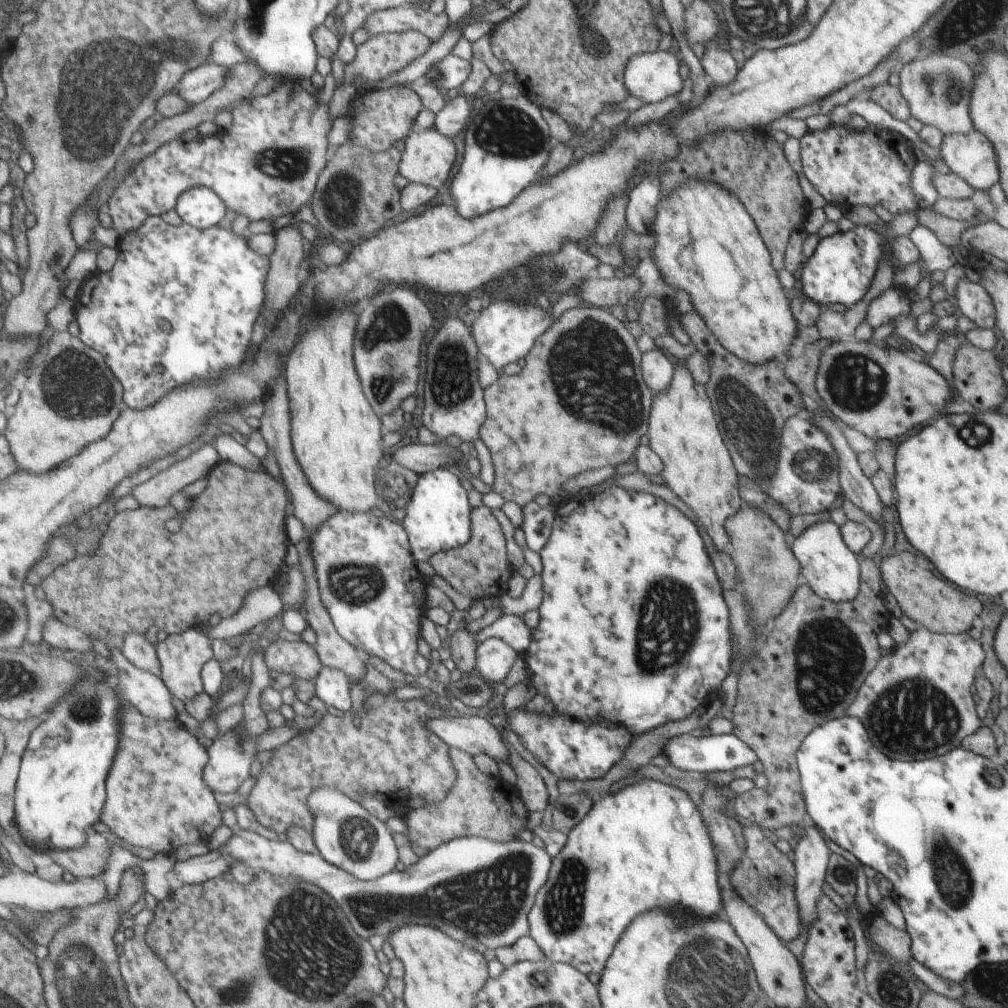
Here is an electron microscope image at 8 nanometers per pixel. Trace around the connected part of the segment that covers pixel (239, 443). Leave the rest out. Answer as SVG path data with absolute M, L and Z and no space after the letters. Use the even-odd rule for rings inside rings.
M231 430L214 437L213 445L222 461L230 461L249 472L261 472L261 458L257 458L245 448L245 442Z

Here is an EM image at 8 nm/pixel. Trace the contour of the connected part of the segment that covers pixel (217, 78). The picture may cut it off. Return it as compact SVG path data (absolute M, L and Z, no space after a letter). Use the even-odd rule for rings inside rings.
M208 63L190 71L185 78L181 78L179 97L183 100L188 108L196 104L205 102L211 97L211 93L219 90L225 84L225 78L229 76L229 68L221 64Z

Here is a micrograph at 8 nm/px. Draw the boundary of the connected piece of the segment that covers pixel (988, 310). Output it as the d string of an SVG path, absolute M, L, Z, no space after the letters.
M957 279L954 297L962 317L969 318L981 329L995 328L995 306L990 294L980 282Z

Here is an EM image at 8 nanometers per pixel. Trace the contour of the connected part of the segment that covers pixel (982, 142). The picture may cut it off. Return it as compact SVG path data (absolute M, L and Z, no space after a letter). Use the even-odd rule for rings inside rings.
M977 130L946 134L939 152L951 173L965 179L975 190L987 191L1000 177L994 146Z

